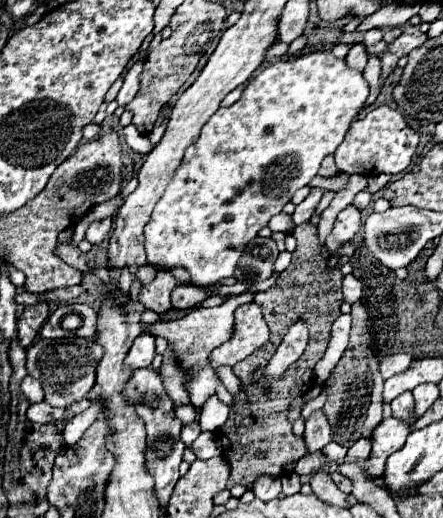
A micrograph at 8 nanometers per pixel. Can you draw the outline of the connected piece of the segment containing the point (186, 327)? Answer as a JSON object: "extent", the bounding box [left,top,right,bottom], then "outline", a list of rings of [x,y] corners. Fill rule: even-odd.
{"extent":[146,294,254,408],"outline":[[[238,294],[238,296],[232,296],[230,300],[226,300],[220,306],[194,308],[194,310],[190,310],[186,316],[182,316],[178,320],[170,320],[170,322],[162,320],[162,322],[156,322],[156,324],[148,326],[146,332],[154,334],[154,336],[162,336],[172,344],[172,350],[176,354],[178,366],[186,372],[186,378],[190,378],[190,380],[186,380],[186,386],[188,386],[186,390],[190,394],[190,402],[196,408],[200,408],[206,402],[206,398],[216,392],[218,376],[208,364],[210,352],[230,340],[232,326],[234,326],[234,310],[240,304],[246,304],[246,302],[252,302],[252,300],[254,300],[254,294]]]}

